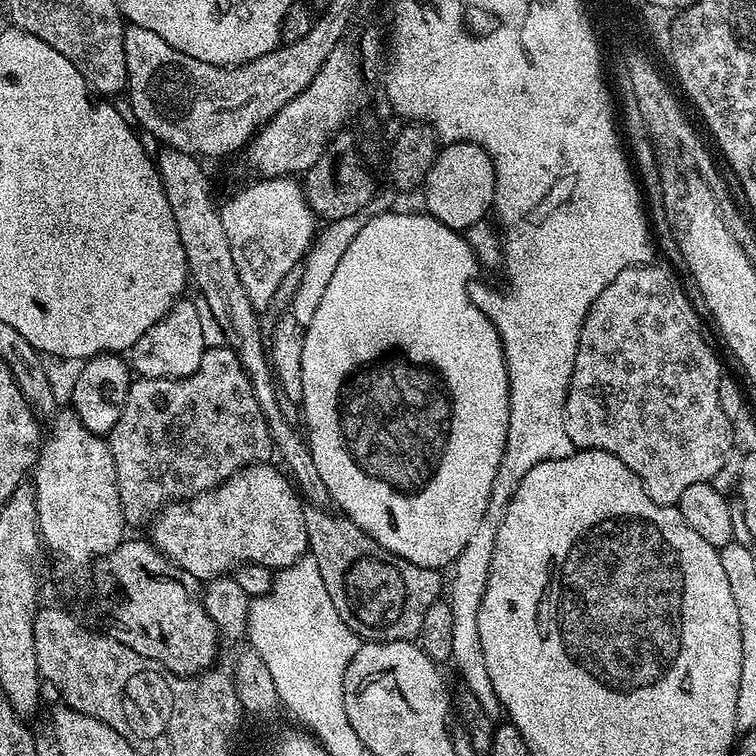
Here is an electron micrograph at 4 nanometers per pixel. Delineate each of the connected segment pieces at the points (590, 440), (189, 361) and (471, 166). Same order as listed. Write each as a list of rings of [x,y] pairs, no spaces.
[[[645,262],[637,268],[622,270],[622,274],[618,274],[618,278],[614,278],[614,282],[606,286],[606,290],[596,294],[594,306],[590,306],[583,323],[578,354],[572,357],[572,377],[566,389],[564,407],[564,434],[570,438],[573,449],[593,448],[614,454],[614,458],[626,462],[626,466],[630,466],[630,470],[638,474],[646,494],[659,504],[679,505],[683,492],[689,486],[715,481],[715,476],[723,470],[724,463],[728,460],[728,451],[731,450],[732,438],[734,439],[734,427],[719,406],[718,390],[722,377],[720,360],[716,357],[715,350],[708,345],[708,340],[700,329],[700,320],[696,317],[696,308],[688,301],[688,296],[684,293],[683,286],[676,281],[675,274],[668,268],[659,268],[656,262]]]
[[[188,298],[177,300],[176,305],[166,313],[130,349],[130,368],[140,378],[182,378],[194,374],[206,351],[202,338],[202,321],[198,319],[195,303]]]
[[[470,142],[444,144],[437,151],[434,166],[426,174],[422,185],[427,215],[463,233],[471,230],[493,211],[496,202],[496,175],[492,155],[482,146]]]

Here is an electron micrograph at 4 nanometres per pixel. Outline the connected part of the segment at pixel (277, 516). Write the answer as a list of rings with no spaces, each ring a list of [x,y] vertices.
[[[268,462],[251,464],[209,492],[168,504],[150,525],[151,543],[171,564],[177,564],[191,579],[193,576],[201,582],[223,577],[242,564],[261,564],[273,570],[289,568],[308,552],[308,527],[304,521],[306,508],[293,481],[272,466]]]

